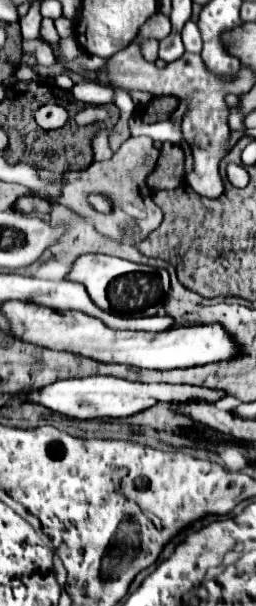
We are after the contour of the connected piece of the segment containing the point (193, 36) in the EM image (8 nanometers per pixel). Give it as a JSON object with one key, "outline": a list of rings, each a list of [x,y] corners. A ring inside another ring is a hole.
{"outline":[[[189,20],[183,26],[181,38],[183,38],[183,46],[187,52],[201,52],[201,32],[193,20]]]}

